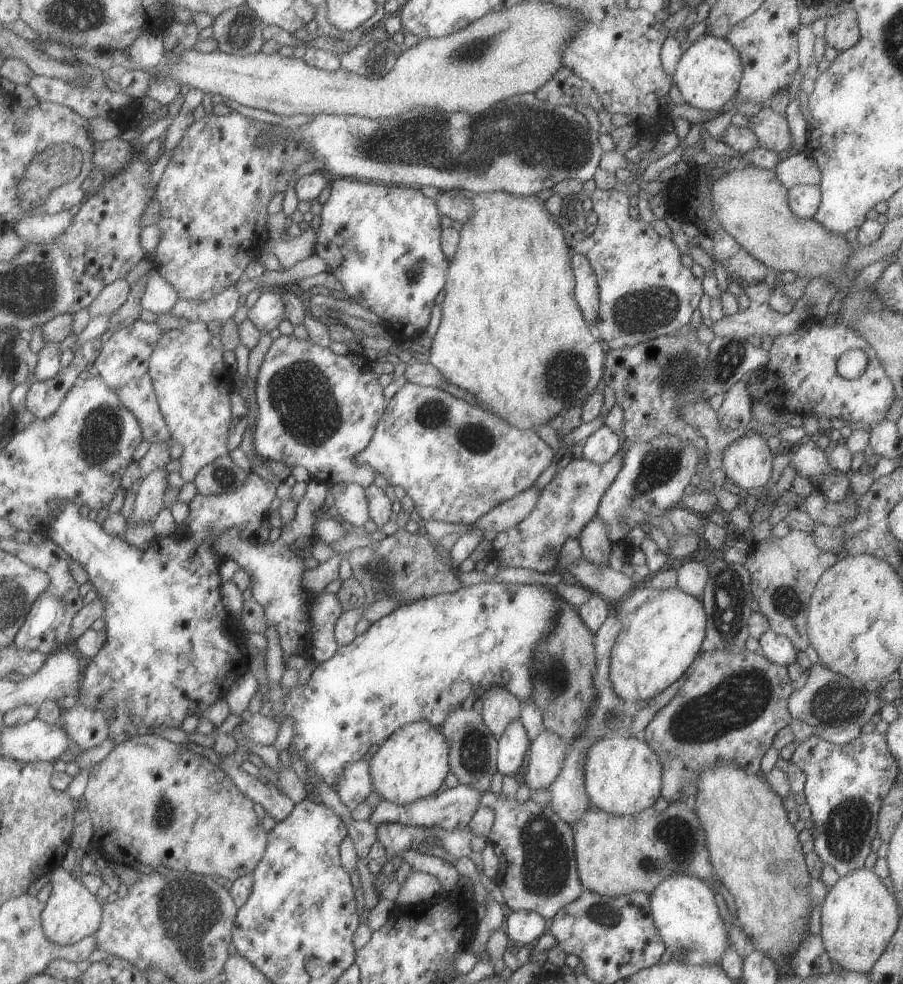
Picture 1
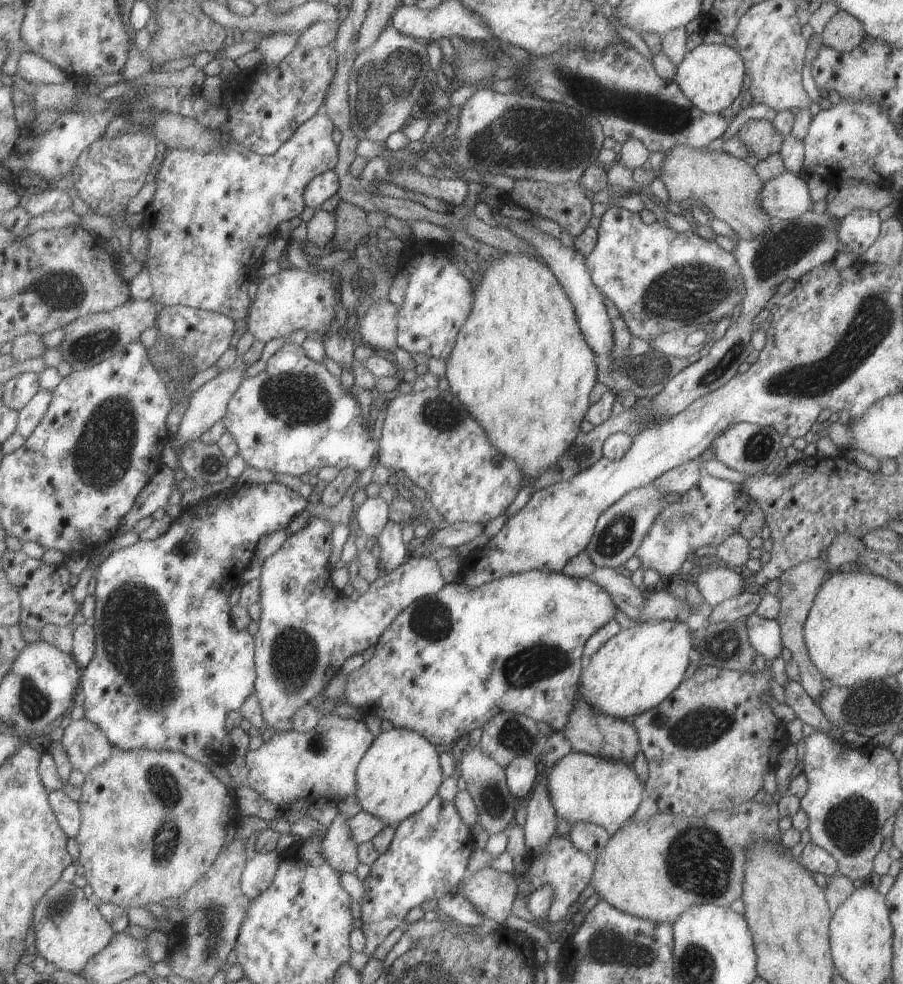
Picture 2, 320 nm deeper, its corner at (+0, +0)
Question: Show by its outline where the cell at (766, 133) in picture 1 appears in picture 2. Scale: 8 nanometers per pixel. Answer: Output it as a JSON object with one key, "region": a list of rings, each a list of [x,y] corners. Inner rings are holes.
{"region":[[[769,118],[747,120],[736,133],[738,140],[749,150],[751,161],[767,159],[779,151],[782,137],[773,127]]]}

